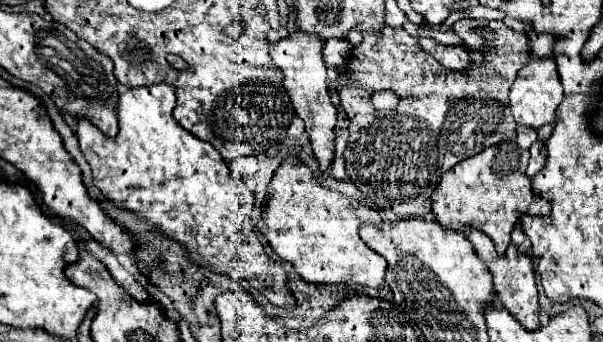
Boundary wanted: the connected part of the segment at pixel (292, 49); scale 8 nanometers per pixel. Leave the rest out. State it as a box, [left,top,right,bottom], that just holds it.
[270,32,336,172]

